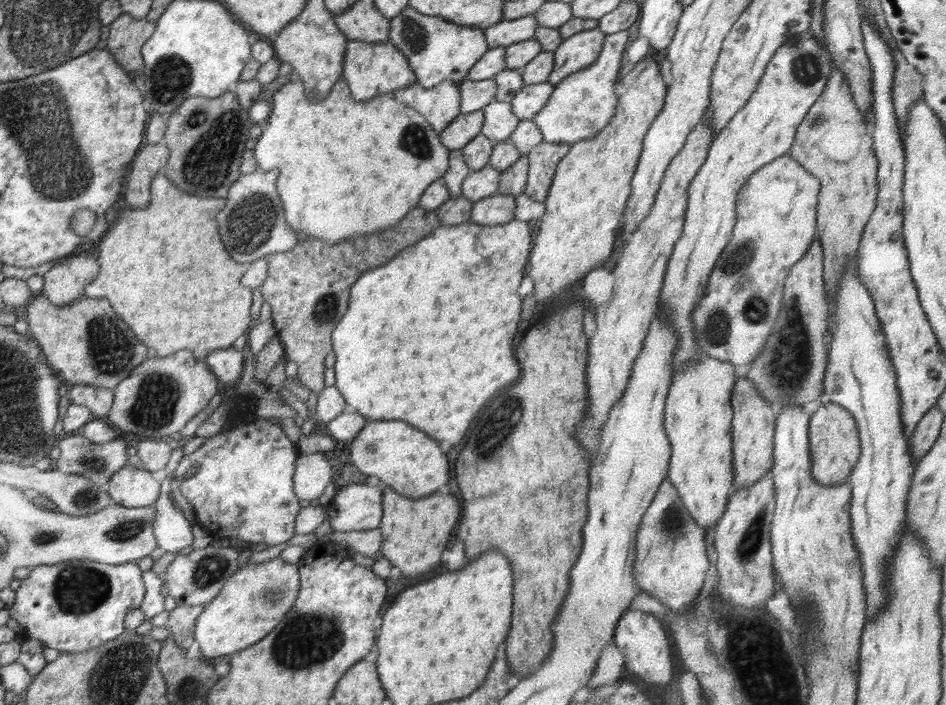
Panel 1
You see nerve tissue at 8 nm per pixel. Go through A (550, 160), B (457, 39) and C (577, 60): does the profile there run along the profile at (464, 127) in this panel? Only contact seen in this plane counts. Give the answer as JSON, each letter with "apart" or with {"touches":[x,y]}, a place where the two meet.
{"A":"apart","B":"apart","C":"apart"}

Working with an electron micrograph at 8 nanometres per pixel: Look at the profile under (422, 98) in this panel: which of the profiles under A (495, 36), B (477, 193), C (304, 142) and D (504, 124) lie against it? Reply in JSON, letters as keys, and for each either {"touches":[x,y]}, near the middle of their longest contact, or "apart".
{"A":"apart","B":"apart","C":{"touches":[412,108]},"D":"apart"}

